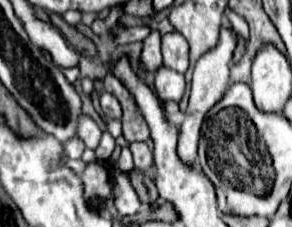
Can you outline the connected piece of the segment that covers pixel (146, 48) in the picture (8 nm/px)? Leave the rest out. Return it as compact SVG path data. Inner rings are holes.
M151 32L143 40L143 50L141 50L139 66L145 72L155 72L161 66L161 34L159 32Z

